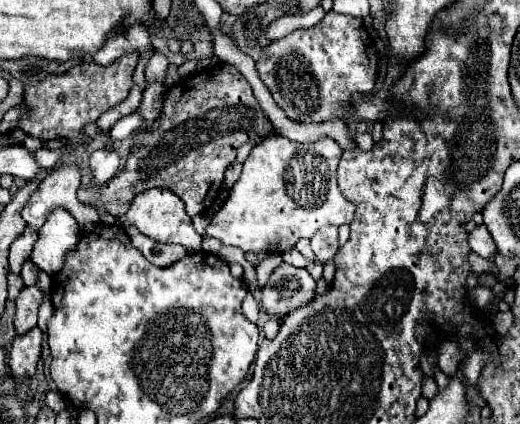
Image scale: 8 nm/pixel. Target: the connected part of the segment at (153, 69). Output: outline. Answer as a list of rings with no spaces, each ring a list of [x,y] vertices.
[[[156,51],[156,53],[150,57],[150,61],[148,61],[146,69],[144,69],[146,85],[150,85],[150,83],[154,83],[154,81],[156,81],[156,83],[164,83],[164,79],[166,79],[166,69],[168,69],[166,57]]]

